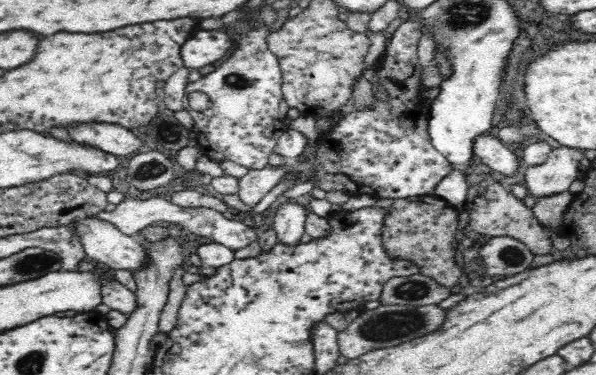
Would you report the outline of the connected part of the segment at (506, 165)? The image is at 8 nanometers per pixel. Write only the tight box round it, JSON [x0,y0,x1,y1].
[474,135,519,176]

